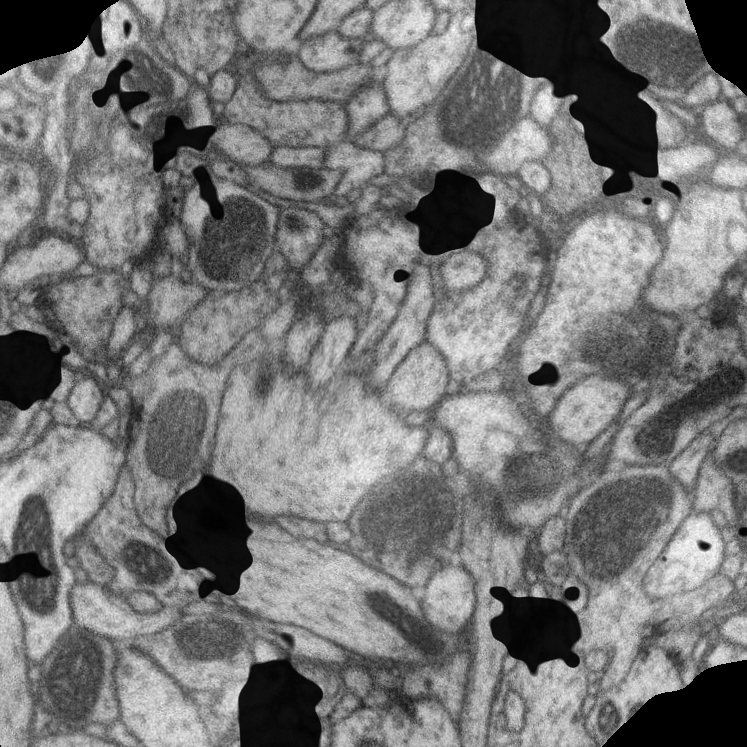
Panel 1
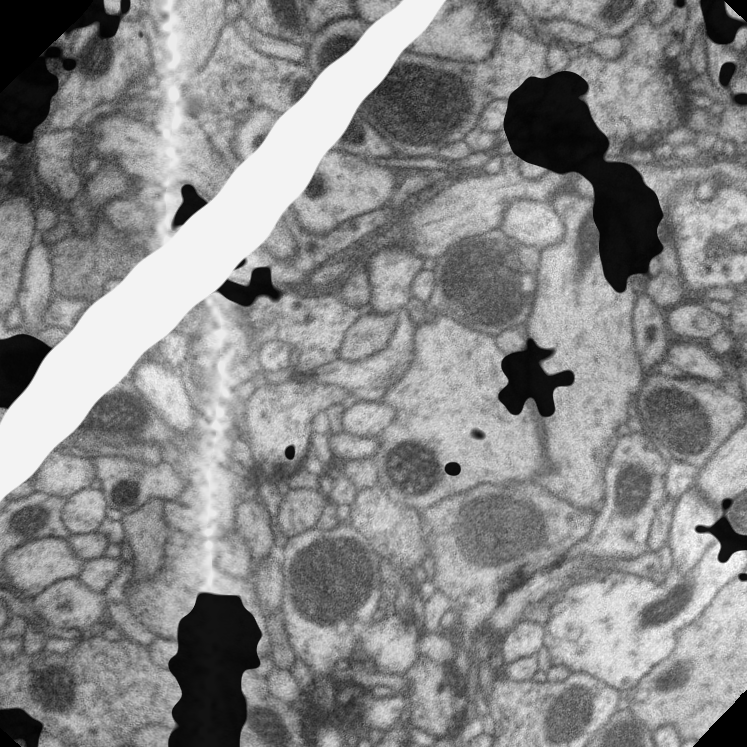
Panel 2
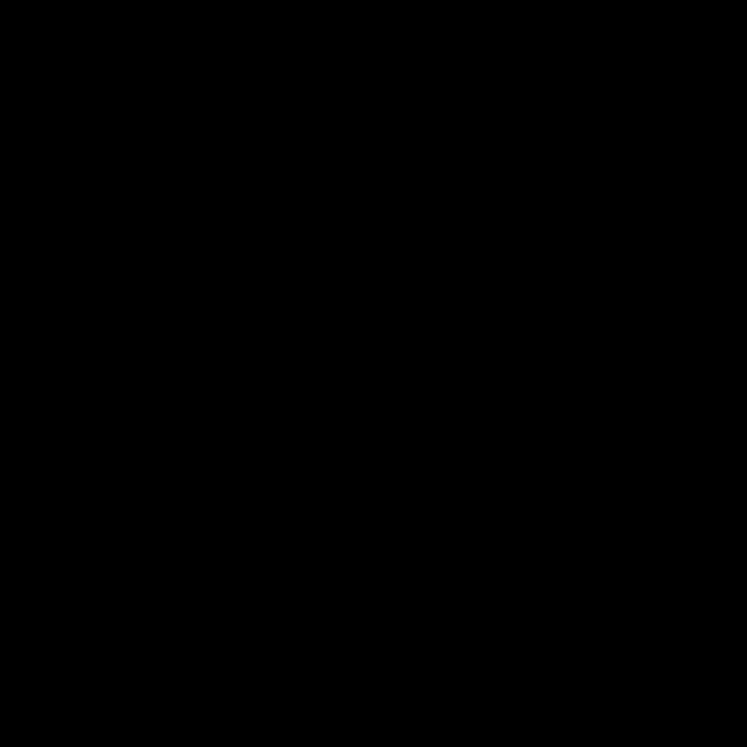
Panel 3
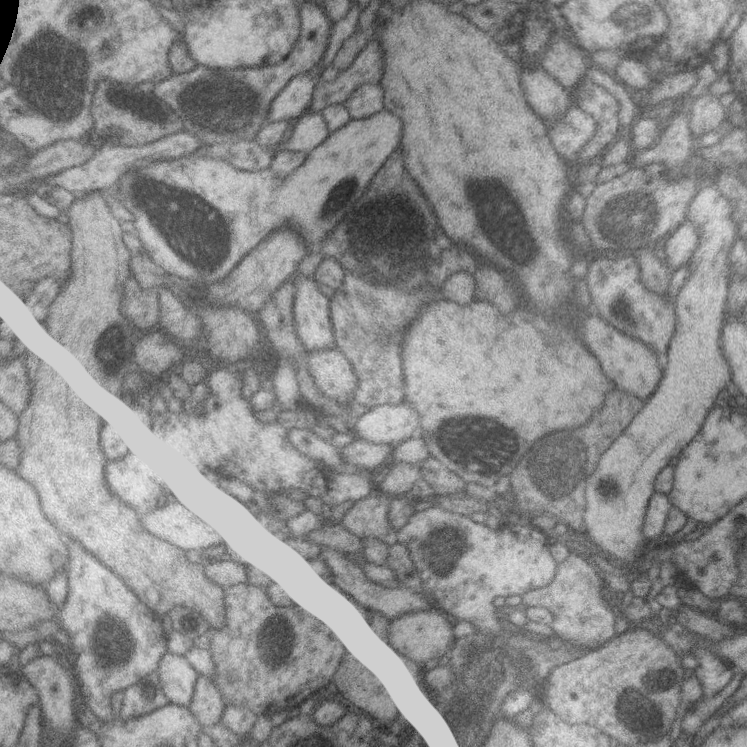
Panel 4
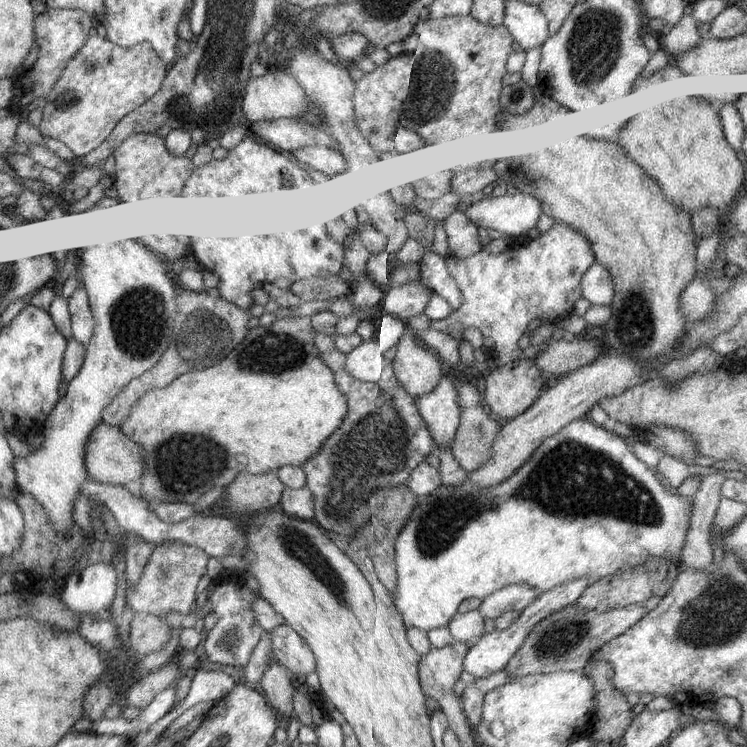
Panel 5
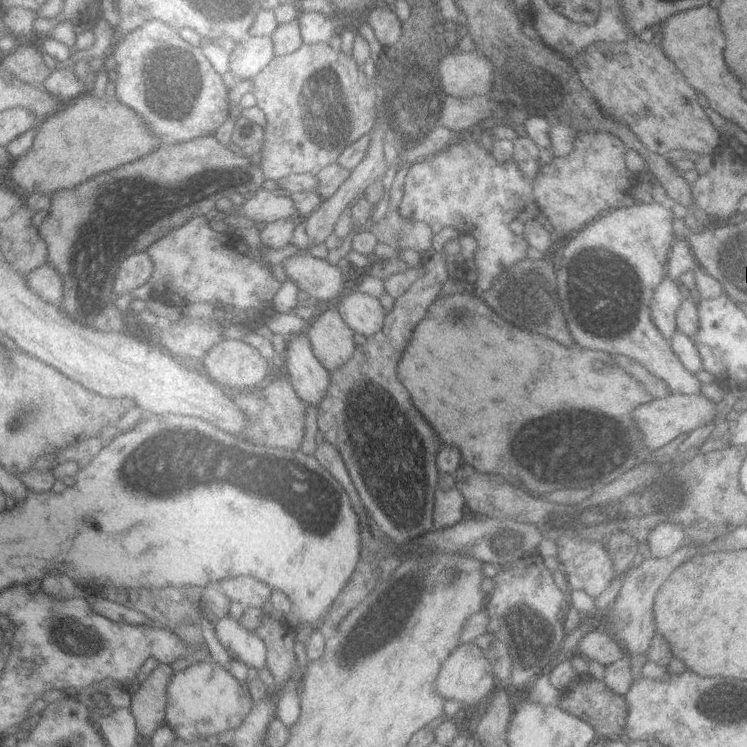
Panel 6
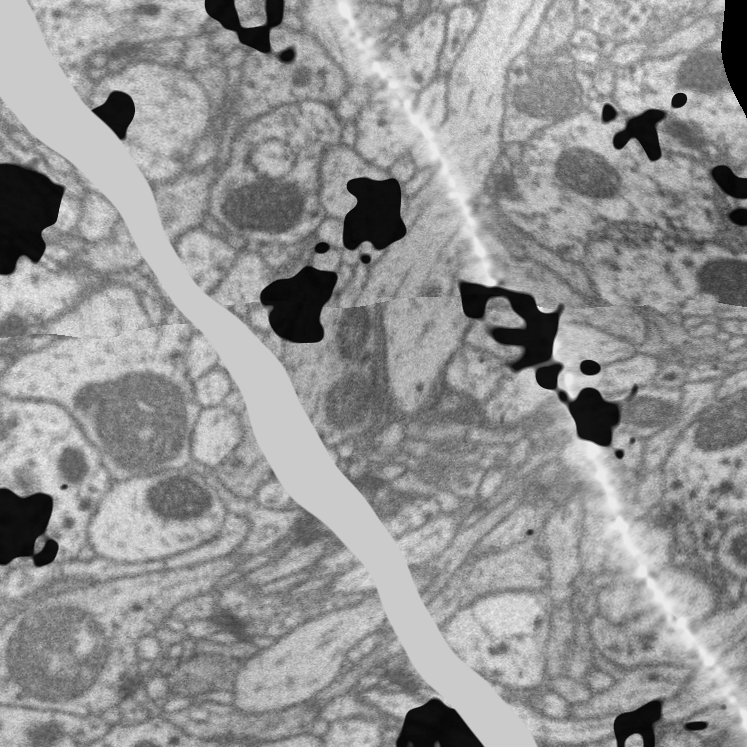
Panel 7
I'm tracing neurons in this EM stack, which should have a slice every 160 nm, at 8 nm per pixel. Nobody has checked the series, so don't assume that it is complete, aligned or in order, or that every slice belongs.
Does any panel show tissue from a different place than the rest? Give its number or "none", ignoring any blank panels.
7

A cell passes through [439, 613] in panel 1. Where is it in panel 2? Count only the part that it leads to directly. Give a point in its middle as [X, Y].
[531, 222]

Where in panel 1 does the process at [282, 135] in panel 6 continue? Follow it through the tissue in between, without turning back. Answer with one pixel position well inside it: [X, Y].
[299, 125]

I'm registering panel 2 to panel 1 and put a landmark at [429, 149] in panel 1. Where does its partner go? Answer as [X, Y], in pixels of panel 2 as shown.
[192, 455]

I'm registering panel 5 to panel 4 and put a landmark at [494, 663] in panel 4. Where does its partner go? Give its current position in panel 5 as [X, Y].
[207, 82]

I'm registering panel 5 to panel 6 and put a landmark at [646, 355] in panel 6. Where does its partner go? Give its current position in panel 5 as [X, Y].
[107, 380]

